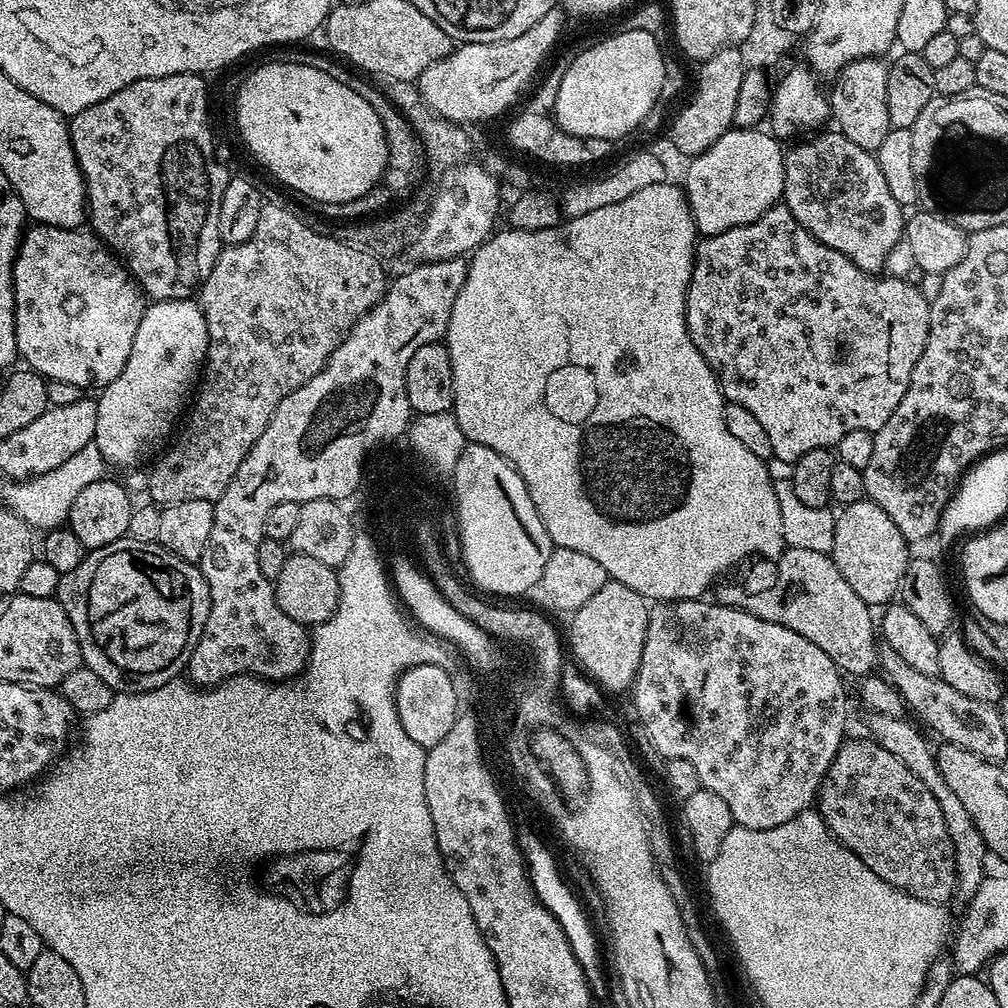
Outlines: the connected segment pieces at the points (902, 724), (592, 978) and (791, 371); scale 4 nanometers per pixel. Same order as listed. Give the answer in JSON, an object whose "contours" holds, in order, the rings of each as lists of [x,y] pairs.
{"contours":[[[[875,714],[869,715],[867,718],[869,719],[868,728],[872,731],[869,732],[871,739],[881,744],[886,750],[890,750],[890,754],[894,754],[894,758],[898,758],[898,762],[902,762],[902,766],[906,766],[906,770],[918,774],[918,778],[922,778],[922,782],[926,782],[930,794],[934,794],[938,806],[942,806],[942,814],[946,818],[946,830],[950,834],[950,842],[954,850],[956,891],[959,899],[964,899],[964,902],[971,901],[972,897],[976,895],[978,886],[986,878],[984,859],[989,859],[990,853],[986,842],[982,842],[982,834],[978,834],[978,826],[974,826],[974,818],[970,818],[970,812],[966,810],[966,806],[962,806],[958,794],[954,794],[954,790],[950,790],[950,786],[946,786],[946,778],[942,778],[942,770],[936,761],[936,752],[928,745],[927,738],[929,739],[929,737],[908,718]]],[[[518,818],[514,827],[516,829],[516,844],[523,854],[524,864],[528,870],[528,879],[536,896],[554,914],[560,928],[566,934],[567,941],[570,942],[571,949],[574,950],[575,957],[579,965],[582,966],[583,973],[586,974],[588,987],[591,989],[593,997],[598,1000],[606,997],[608,984],[598,950],[598,942],[577,896],[562,878],[553,854],[538,836],[533,826],[526,819],[519,820]]],[[[783,202],[766,210],[762,218],[746,226],[734,226],[734,230],[703,237],[697,243],[688,296],[684,299],[688,333],[702,358],[706,358],[708,365],[716,372],[725,401],[746,406],[746,410],[750,410],[750,414],[754,414],[754,418],[758,418],[758,423],[765,428],[770,437],[772,455],[777,461],[785,460],[785,465],[791,466],[810,450],[831,449],[842,434],[850,434],[850,430],[866,430],[875,434],[879,428],[886,426],[886,418],[898,410],[898,402],[902,402],[910,386],[910,374],[914,374],[914,366],[918,358],[922,358],[922,350],[926,346],[930,302],[921,294],[919,287],[910,285],[899,275],[884,275],[864,272],[845,254],[811,236]]]]}

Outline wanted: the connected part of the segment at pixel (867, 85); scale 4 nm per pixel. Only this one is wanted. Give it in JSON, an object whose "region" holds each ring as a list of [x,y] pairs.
{"region":[[[865,58],[862,60],[855,60],[854,62],[850,62],[843,68],[842,71],[835,77],[834,83],[836,85],[833,86],[832,92],[830,91],[830,116],[834,121],[836,119],[835,127],[845,135],[851,142],[854,142],[855,145],[860,146],[863,150],[866,150],[870,153],[876,153],[878,150],[878,146],[882,146],[883,140],[886,138],[886,134],[893,127],[890,122],[890,114],[886,110],[886,86],[888,85],[888,64],[885,63],[883,59],[880,58]]]}

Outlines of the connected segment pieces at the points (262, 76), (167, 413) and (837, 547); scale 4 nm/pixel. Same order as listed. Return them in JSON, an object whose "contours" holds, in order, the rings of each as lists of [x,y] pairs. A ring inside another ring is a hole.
{"contours":[[[[292,58],[272,60],[241,82],[236,92],[236,128],[259,167],[264,172],[272,168],[268,176],[276,172],[288,184],[304,188],[304,192],[320,196],[320,200],[352,200],[352,196],[361,196],[364,188],[380,177],[380,168],[386,163],[386,141],[384,132],[380,132],[383,126],[372,107],[368,108],[356,91],[348,92],[344,84],[336,84],[324,72],[292,68]]],[[[195,299],[158,300],[145,307],[142,322],[138,322],[138,334],[134,334],[134,346],[130,346],[130,358],[126,358],[122,374],[118,374],[114,382],[105,384],[96,400],[98,426],[94,442],[102,454],[105,465],[112,467],[113,464],[116,468],[128,468],[131,464],[146,459],[168,435],[169,437],[173,435],[177,427],[176,419],[179,418],[184,403],[186,408],[201,379],[207,354],[206,318]]],[[[863,499],[839,509],[834,526],[834,546],[830,553],[838,574],[870,606],[884,606],[899,593],[900,583],[908,569],[910,559],[909,541],[904,539],[902,530],[894,526],[890,514],[882,510],[873,500]]]]}

